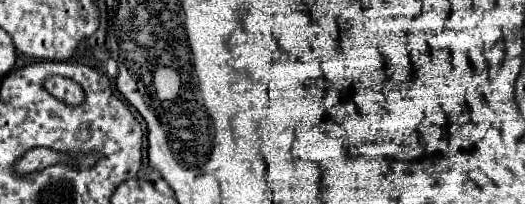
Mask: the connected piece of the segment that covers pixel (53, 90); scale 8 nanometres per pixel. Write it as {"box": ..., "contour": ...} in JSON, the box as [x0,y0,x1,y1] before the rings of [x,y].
{"box":[45,76,85,105],"contour":[[[61,76],[49,77],[49,79],[45,81],[45,89],[49,91],[53,97],[57,97],[57,99],[69,103],[69,105],[79,105],[79,103],[83,101],[83,97],[85,97],[80,85],[71,79]]]}

